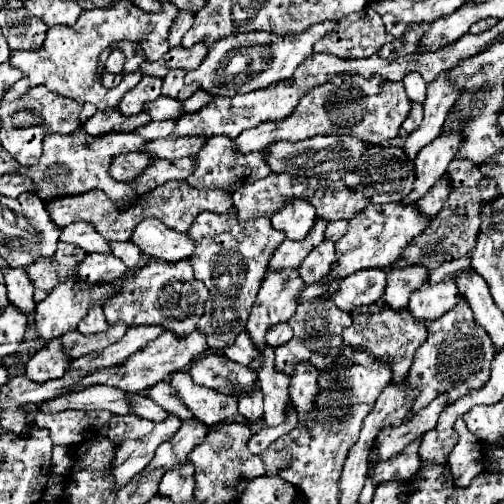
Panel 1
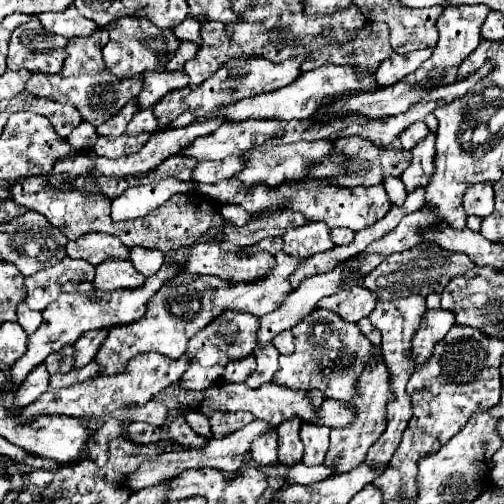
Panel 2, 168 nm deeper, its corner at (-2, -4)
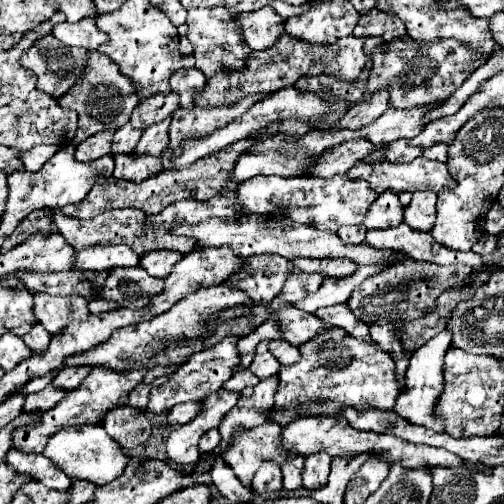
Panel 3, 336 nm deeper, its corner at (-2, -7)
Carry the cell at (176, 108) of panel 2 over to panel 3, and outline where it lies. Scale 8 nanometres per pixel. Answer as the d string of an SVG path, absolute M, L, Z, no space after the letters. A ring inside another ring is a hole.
M164 120L164 122L152 124L148 130L144 130L134 156L142 156L142 154L160 156L160 152L164 152L168 146L168 124L170 124L170 120Z

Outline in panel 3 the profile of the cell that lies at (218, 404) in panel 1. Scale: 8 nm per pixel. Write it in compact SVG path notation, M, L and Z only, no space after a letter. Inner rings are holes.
M266 422L252 430L236 432L234 442L222 454L222 460L234 470L236 478L244 486L250 486L258 464L262 464L264 460L272 460L282 466L296 456L298 454L280 448L280 426L274 422Z

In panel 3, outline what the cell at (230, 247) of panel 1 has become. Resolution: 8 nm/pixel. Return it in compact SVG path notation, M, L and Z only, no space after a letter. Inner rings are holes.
M228 336L220 344L208 348L208 350L202 350L196 356L190 356L190 360L184 362L176 374L172 374L172 380L168 380L166 384L162 384L158 388L152 388L146 410L150 410L152 414L166 414L166 412L170 412L172 406L176 406L180 402L204 400L204 396L210 396L212 392L220 390L222 384L232 376L232 368L240 362L238 352L236 352L236 342L238 342L236 336Z

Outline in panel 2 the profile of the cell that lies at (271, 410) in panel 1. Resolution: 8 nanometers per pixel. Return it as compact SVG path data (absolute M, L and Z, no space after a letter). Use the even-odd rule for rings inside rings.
M292 417L292 421L284 421L278 425L278 461L282 465L294 465L302 459L302 441L298 437L300 417Z

